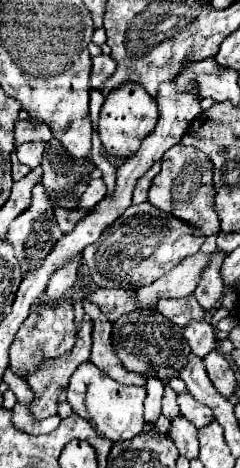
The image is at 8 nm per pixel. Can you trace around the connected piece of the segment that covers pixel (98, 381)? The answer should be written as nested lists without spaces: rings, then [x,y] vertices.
[[[90,361],[82,363],[74,375],[70,377],[70,385],[66,389],[66,399],[72,405],[74,413],[82,419],[90,421],[94,429],[112,441],[126,441],[136,437],[144,427],[142,417],[142,401],[146,397],[144,387],[126,387],[118,385],[114,379],[106,377],[98,367],[94,367]]]

